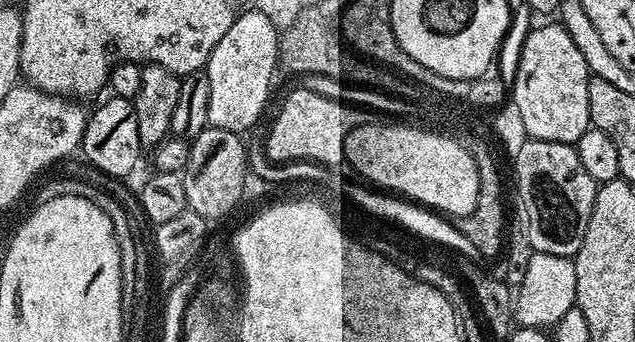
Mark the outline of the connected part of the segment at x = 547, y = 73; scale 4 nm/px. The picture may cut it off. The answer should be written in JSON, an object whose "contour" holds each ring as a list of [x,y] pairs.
{"contour":[[[542,22],[542,25],[540,25],[539,28],[538,25],[531,27],[530,32],[527,34],[526,41],[523,44],[523,52],[520,54],[515,80],[512,85],[512,91],[514,91],[512,102],[516,105],[517,109],[520,110],[520,115],[524,122],[524,130],[529,139],[577,145],[580,134],[584,134],[592,126],[590,122],[590,81],[592,77],[588,70],[588,62],[584,62],[584,57],[580,54],[580,49],[576,46],[576,42],[572,42],[572,37],[568,34],[568,30],[564,30],[561,23],[558,22],[553,22],[554,24],[546,23],[550,22]]]}

